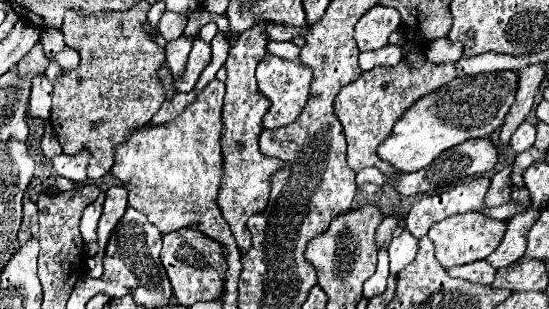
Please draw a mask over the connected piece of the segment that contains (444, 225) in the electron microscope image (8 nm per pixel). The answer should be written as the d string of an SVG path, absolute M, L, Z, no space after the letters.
M466 212L466 214L450 216L442 222L436 222L430 228L428 236L436 246L436 260L444 268L452 268L452 266L462 266L462 264L488 258L498 248L504 232L506 232L506 224L502 220L494 220L480 212Z

